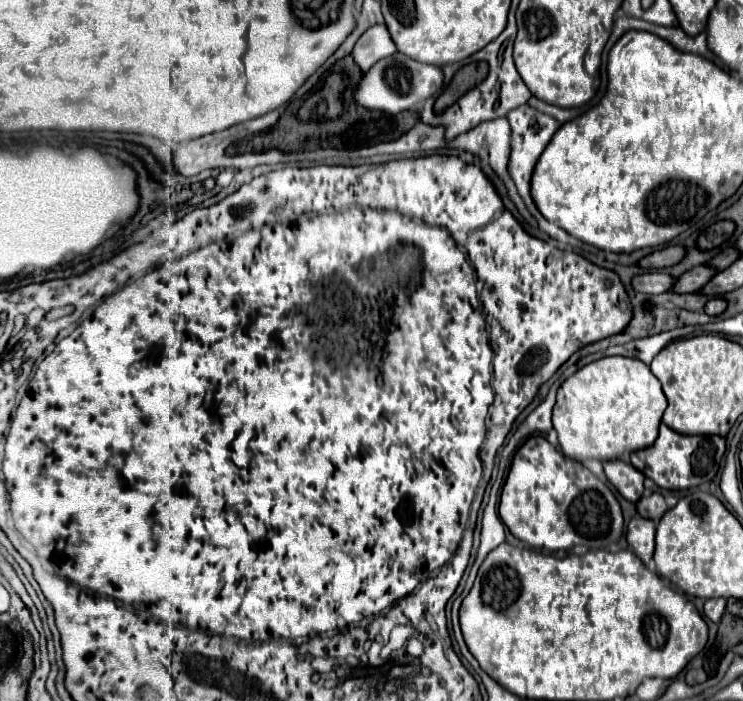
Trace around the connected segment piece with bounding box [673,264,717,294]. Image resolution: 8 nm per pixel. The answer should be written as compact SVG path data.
M709 264L697 266L697 268L685 272L681 278L677 278L677 288L673 288L673 292L679 292L679 294L699 292L715 274L717 274L717 270Z

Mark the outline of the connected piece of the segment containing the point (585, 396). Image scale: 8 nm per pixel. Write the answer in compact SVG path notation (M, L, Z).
M607 356L577 370L571 378L567 378L561 384L557 392L557 404L553 408L553 428L559 434L559 444L567 458L577 462L589 458L607 462L607 460L617 460L627 452L649 448L657 440L659 424L665 408L667 408L667 398L661 390L659 380L653 376L647 364L641 364L641 360L633 360L633 358Z

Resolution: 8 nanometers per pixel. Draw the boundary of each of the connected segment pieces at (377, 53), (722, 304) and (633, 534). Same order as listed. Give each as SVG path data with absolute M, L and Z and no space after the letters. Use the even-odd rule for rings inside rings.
M371 26L355 44L353 58L363 72L367 72L377 60L395 54L397 48L387 32L387 26Z
M715 296L715 298L711 298L711 300L705 304L705 312L707 312L709 316L719 316L719 314L725 312L725 308L727 308L727 300L721 298L721 296Z
M635 516L627 524L627 542L631 550L647 564L653 558L655 548L655 522Z

